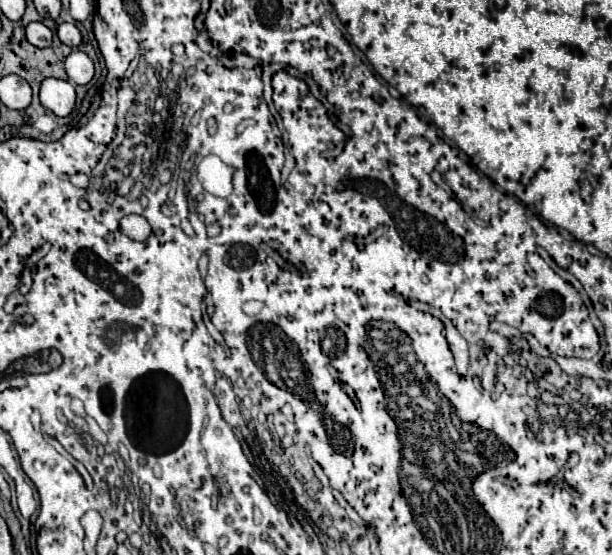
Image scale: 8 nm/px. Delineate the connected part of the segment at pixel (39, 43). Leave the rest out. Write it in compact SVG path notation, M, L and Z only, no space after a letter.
M29 23L25 27L25 37L35 47L49 47L53 33L43 23Z

